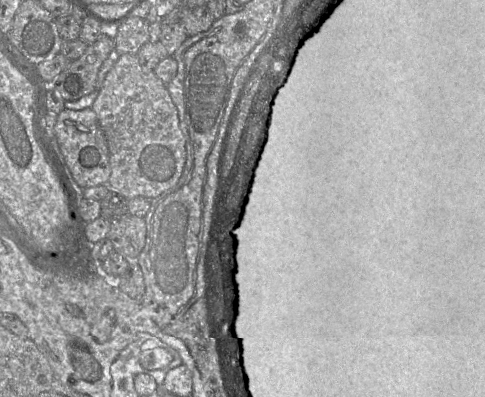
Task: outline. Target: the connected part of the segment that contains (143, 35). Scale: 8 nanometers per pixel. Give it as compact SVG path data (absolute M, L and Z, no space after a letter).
M131 17L113 32L115 52L137 54L140 48L150 40L154 40L154 27L146 18Z

